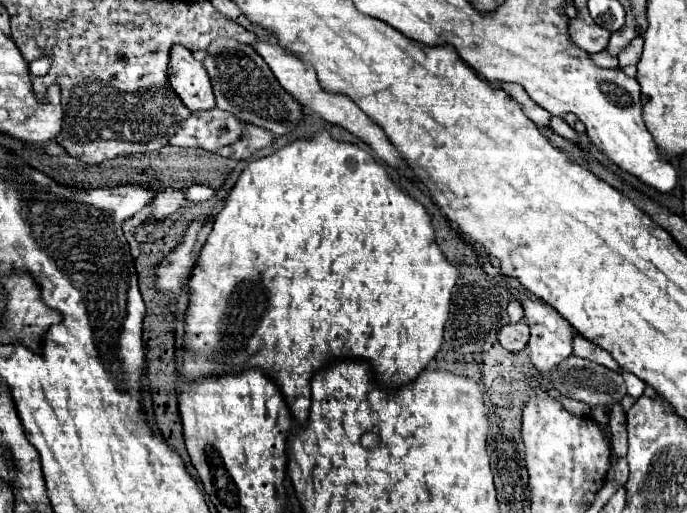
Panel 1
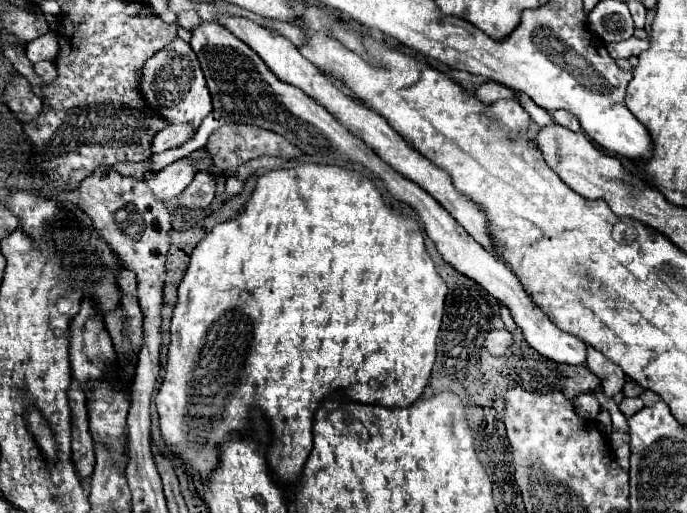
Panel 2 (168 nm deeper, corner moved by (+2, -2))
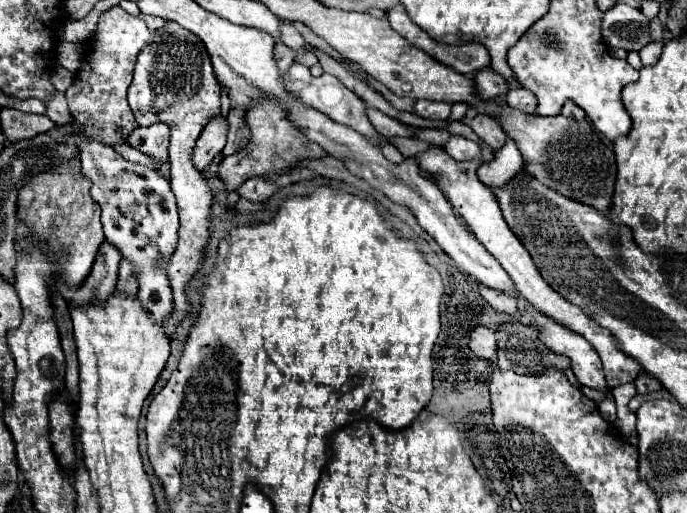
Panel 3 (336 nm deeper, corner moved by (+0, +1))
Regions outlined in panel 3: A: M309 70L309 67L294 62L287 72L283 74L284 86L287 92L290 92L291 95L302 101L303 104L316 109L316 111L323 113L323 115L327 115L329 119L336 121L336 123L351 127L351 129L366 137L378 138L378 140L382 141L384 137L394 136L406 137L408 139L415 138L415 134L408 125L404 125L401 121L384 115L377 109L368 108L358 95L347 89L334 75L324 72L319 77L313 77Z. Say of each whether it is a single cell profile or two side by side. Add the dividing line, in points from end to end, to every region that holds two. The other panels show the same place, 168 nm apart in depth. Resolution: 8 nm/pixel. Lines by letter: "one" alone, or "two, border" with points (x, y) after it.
A: two, border (368, 108), (366, 111), (368, 120), (384, 136)

